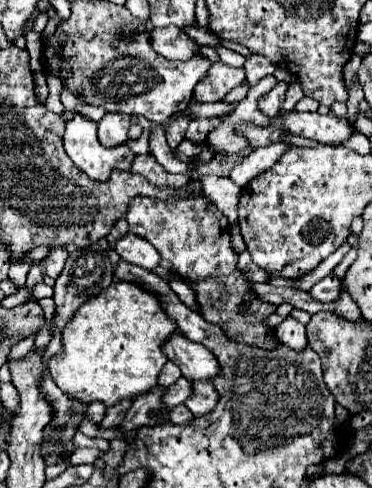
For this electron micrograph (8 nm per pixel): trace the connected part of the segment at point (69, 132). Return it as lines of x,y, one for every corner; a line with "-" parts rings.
75,112
71,120
67,120
63,142
67,156
93,180
109,178
109,172
113,168
129,170
135,158
129,148
103,146
97,138
97,122
79,112

